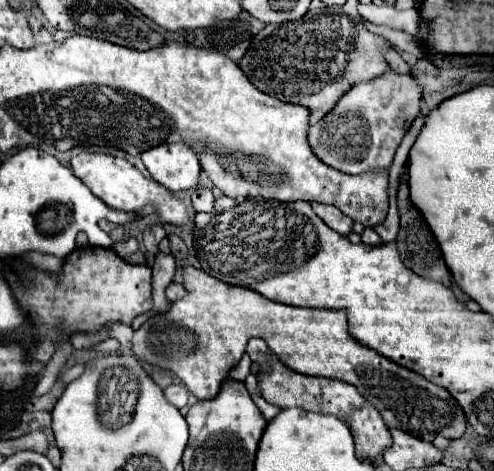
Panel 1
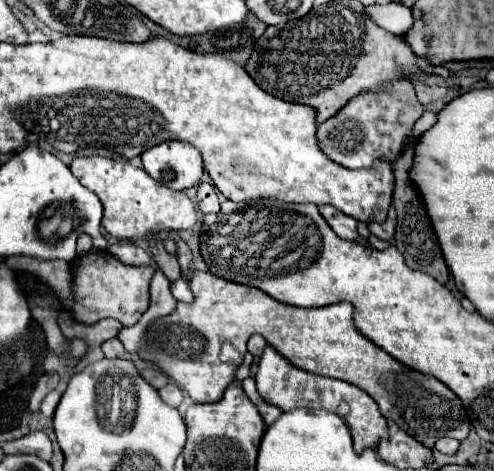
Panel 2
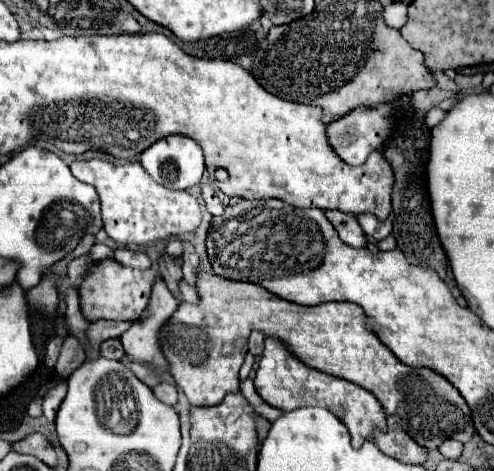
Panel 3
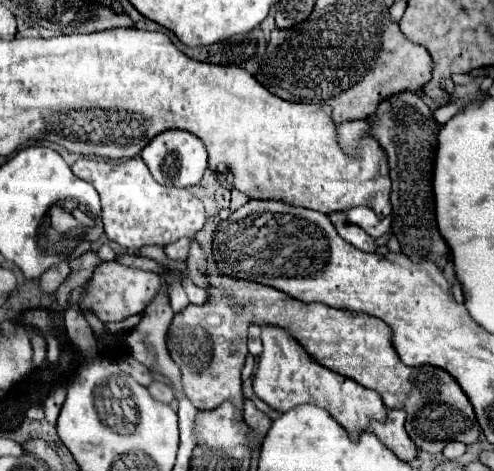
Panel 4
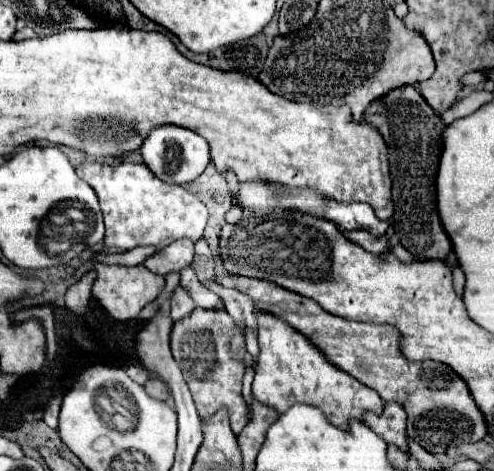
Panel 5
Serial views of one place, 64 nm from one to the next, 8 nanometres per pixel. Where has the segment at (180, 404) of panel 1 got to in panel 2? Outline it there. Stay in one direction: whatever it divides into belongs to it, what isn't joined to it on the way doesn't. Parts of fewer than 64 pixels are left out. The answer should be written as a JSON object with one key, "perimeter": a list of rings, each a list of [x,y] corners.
{"perimeter":[[[168,384],[168,386],[164,386],[164,388],[158,390],[158,392],[160,392],[160,398],[162,398],[166,404],[174,406],[174,408],[178,408],[178,406],[182,404],[182,400],[184,400],[184,394],[182,394],[182,390],[180,390],[176,384]]]}

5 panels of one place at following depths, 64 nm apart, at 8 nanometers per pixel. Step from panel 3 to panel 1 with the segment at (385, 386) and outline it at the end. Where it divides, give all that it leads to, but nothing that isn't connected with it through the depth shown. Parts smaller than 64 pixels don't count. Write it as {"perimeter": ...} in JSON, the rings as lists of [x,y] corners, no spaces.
{"perimeter":[[[182,266],[186,296],[172,308],[144,322],[132,338],[136,358],[176,374],[198,400],[218,394],[228,370],[236,366],[250,338],[266,340],[272,354],[290,370],[308,376],[336,378],[354,384],[358,392],[380,412],[388,428],[404,430],[432,442],[436,434],[454,440],[466,430],[466,416],[448,390],[428,382],[424,376],[388,362],[374,350],[350,338],[344,310],[312,310],[278,304],[240,286],[228,286],[204,270]]]}

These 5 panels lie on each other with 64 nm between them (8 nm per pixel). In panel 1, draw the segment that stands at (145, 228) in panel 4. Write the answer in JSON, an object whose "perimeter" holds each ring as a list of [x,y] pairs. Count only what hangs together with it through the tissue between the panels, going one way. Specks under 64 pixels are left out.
{"perimeter":[[[76,154],[72,160],[72,170],[74,174],[108,206],[116,208],[116,210],[124,210],[124,212],[140,212],[146,204],[154,204],[156,214],[170,224],[188,224],[192,222],[192,214],[190,210],[172,196],[172,192],[168,192],[164,186],[160,186],[154,180],[144,178],[144,174],[134,168],[126,158],[116,158],[110,154]]]}

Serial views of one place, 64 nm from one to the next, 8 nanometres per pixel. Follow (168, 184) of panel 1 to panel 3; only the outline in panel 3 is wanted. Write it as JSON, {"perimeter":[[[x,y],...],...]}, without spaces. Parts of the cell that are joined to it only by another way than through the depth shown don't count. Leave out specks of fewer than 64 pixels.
{"perimeter":[[[168,136],[152,144],[148,150],[140,154],[140,162],[144,170],[162,186],[172,190],[186,190],[190,186],[200,184],[204,174],[204,154],[198,148],[198,144],[186,136]]]}

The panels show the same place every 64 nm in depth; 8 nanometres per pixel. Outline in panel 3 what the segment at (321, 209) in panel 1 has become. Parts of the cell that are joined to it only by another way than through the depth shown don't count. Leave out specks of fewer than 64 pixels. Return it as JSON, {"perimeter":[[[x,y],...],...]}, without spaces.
{"perimeter":[[[326,210],[324,214],[326,214],[326,218],[332,222],[332,226],[336,228],[338,236],[340,236],[346,244],[358,246],[358,248],[364,248],[364,246],[366,246],[364,232],[362,232],[360,224],[356,222],[356,216],[344,214],[344,212],[340,212],[340,210]]]}

